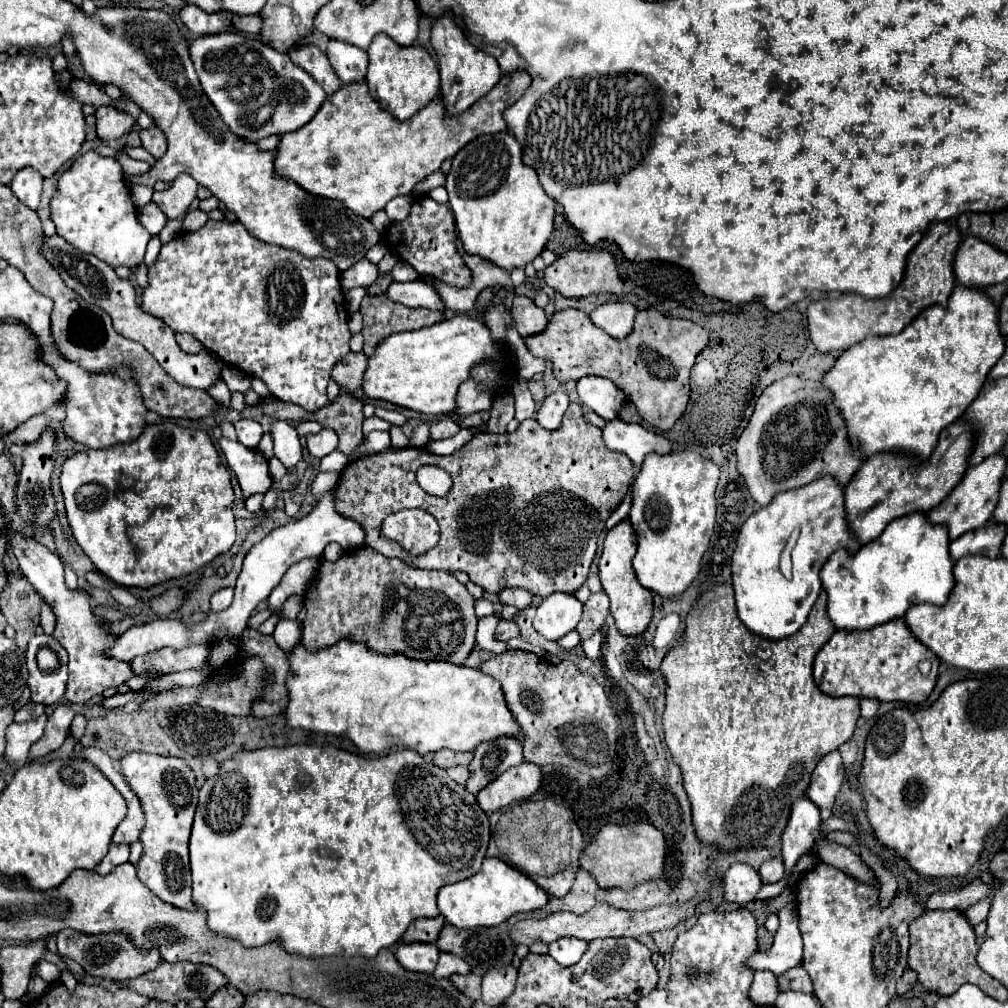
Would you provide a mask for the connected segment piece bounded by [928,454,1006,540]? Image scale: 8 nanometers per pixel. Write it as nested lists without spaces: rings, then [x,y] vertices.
[[[1000,454],[988,456],[980,464],[968,468],[962,482],[936,508],[932,508],[928,512],[930,522],[946,524],[952,540],[956,540],[964,532],[970,532],[970,530],[984,526],[992,518],[992,512],[998,504],[998,492],[1000,492],[1000,484],[1002,484],[1002,478],[1004,478],[1004,470],[1006,470],[1006,458],[1000,456]]]

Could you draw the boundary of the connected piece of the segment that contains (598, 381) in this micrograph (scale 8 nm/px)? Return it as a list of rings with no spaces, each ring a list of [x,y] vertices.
[[[585,376],[578,380],[580,402],[590,406],[606,420],[618,418],[618,412],[626,406],[626,396],[620,388],[608,382],[608,378]]]

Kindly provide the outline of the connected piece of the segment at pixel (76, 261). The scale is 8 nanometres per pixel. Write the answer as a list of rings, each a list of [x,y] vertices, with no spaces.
[[[56,234],[48,238],[46,246],[42,248],[42,254],[58,270],[58,274],[66,282],[66,286],[70,286],[74,292],[78,292],[86,302],[92,302],[92,304],[100,306],[104,312],[108,312],[108,316],[114,322],[116,332],[130,340],[140,342],[158,360],[158,364],[164,366],[164,370],[176,382],[180,382],[184,386],[208,390],[210,386],[214,386],[220,380],[224,362],[220,364],[220,360],[216,356],[212,356],[208,350],[198,352],[198,354],[182,352],[174,340],[174,332],[162,320],[142,312],[142,308],[136,304],[136,290],[134,290],[132,282],[118,278],[118,274],[114,272],[112,266],[108,266],[106,262],[98,260],[92,254],[84,254],[84,252],[76,250],[72,244],[68,244],[64,238],[60,238]]]

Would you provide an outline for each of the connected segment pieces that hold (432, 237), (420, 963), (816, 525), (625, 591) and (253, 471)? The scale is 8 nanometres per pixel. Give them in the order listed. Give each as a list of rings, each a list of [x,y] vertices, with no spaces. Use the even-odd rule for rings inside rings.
[[[420,196],[418,200],[414,200],[410,216],[388,226],[384,238],[388,248],[396,252],[400,260],[414,266],[416,272],[432,274],[436,280],[456,288],[464,288],[470,284],[472,272],[456,250],[455,219],[447,203],[439,204],[428,196]]]
[[[400,944],[396,948],[396,958],[398,962],[412,970],[412,972],[426,972],[432,974],[436,968],[436,960],[440,956],[440,950],[436,948],[436,944]]]
[[[822,476],[802,488],[776,494],[774,500],[754,512],[742,526],[732,556],[732,584],[736,592],[738,616],[748,630],[758,636],[780,640],[798,632],[816,596],[822,590],[820,568],[828,556],[840,548],[856,552],[862,544],[852,536],[844,516],[844,486],[836,484],[830,476]],[[794,528],[800,528],[798,544],[792,550],[794,580],[786,580],[778,568],[780,552],[786,546]]]
[[[624,518],[622,522],[618,522],[608,530],[598,568],[600,568],[602,588],[610,598],[610,612],[616,620],[616,628],[626,636],[642,634],[652,620],[652,592],[640,586],[640,582],[636,580],[636,574],[632,568],[634,554],[636,554],[636,532],[630,520]]]
[[[222,438],[222,452],[230,470],[236,474],[244,498],[252,494],[266,494],[272,488],[268,460],[258,448],[246,448],[236,440]]]

